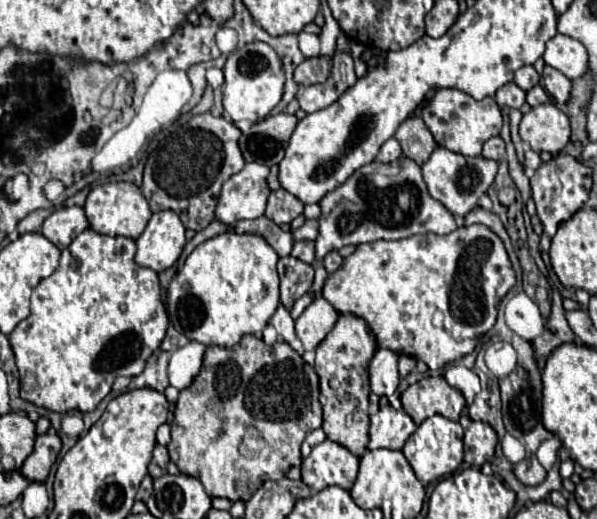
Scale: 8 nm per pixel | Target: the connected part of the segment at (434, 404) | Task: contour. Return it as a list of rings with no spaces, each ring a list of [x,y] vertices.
[[[424,377],[410,385],[402,393],[402,407],[420,425],[430,415],[444,415],[452,421],[458,421],[462,409],[466,407],[464,395],[450,387],[444,377]]]

